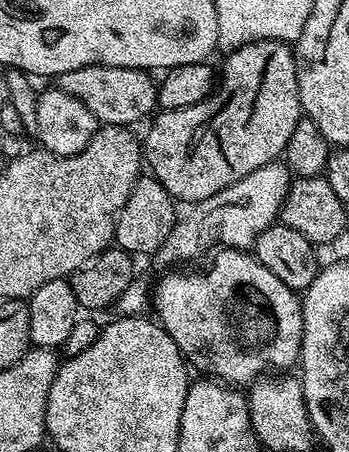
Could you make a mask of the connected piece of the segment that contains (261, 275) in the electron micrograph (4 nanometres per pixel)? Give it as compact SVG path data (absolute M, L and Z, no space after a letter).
M221 248L215 256L216 255L217 257L212 261L212 269L206 270L205 273L165 272L168 274L157 283L156 289L154 285L150 293L151 308L153 310L156 308L156 314L154 314L155 320L167 331L170 339L174 339L178 351L193 370L201 369L201 371L204 372L201 374L207 375L209 378L215 379L223 384L233 387L248 387L256 378L267 374L269 371L291 370L288 368L290 368L291 365L293 368L293 366L299 362L300 344L302 343L302 307L300 306L301 298L298 296L297 290L286 287L286 283L282 283L282 279L278 279L278 275L273 275L272 272L266 271L266 267L262 267L262 263L258 263L251 252Z

